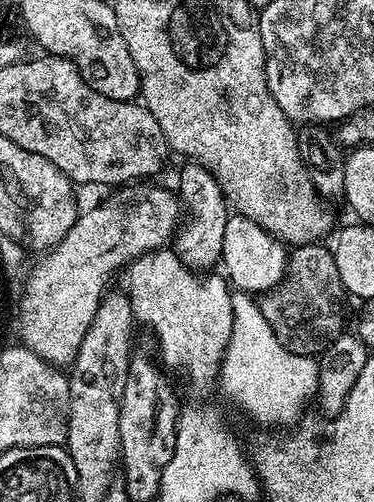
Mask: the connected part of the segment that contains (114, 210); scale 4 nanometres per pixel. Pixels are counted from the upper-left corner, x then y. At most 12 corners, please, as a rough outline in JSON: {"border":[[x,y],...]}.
{"border":[[124,186],[25,279],[21,343],[74,363],[108,290],[181,226],[180,196]]}

